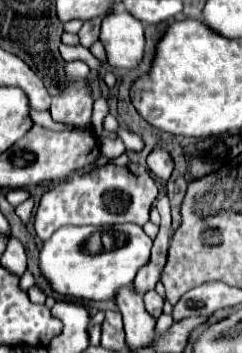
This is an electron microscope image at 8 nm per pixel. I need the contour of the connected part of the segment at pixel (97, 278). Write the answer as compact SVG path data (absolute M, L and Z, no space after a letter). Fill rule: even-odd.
M138 224L110 226L62 226L40 250L42 274L58 294L80 300L110 300L124 286L134 282L142 266L150 262L152 238Z

